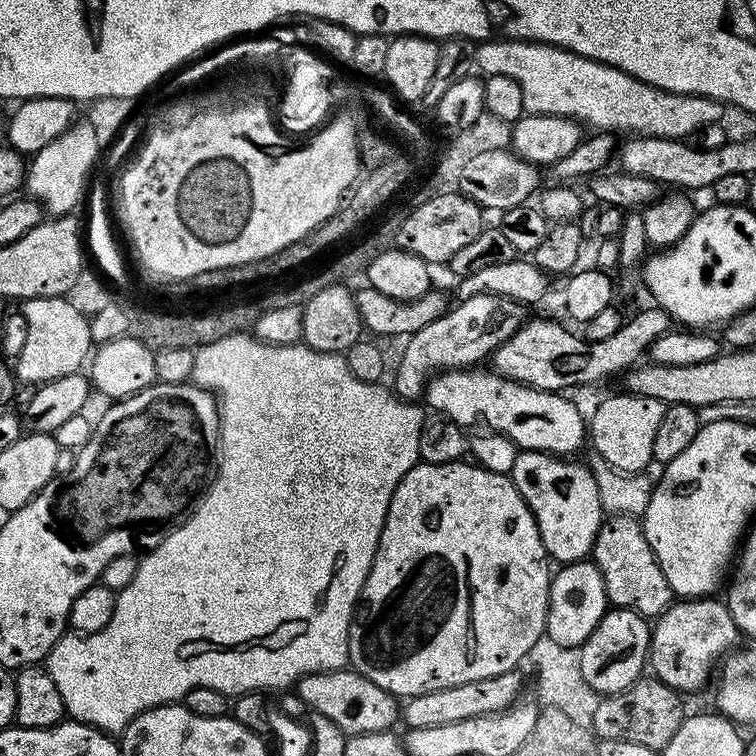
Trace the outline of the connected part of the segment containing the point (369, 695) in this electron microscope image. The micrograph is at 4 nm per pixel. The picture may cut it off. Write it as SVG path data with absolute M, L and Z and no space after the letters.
M341 670L338 672L315 672L309 676L303 676L294 685L294 691L299 695L308 707L309 713L317 712L322 718L330 718L338 730L342 730L345 737L357 736L358 734L374 734L375 732L387 732L395 729L402 716L402 704L391 692L382 690L370 678L366 678L361 672L355 670Z

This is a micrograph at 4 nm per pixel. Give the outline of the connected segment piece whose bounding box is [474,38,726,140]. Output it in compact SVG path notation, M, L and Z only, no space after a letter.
M493 38L476 44L475 71L485 77L505 76L514 78L522 90L525 113L533 116L561 116L575 120L581 125L589 124L596 132L630 132L633 137L657 136L667 140L682 140L695 137L706 126L721 123L725 118L725 105L705 96L674 94L661 88L642 83L638 78L626 74L609 64L574 54L565 48L542 44L535 40L506 40Z

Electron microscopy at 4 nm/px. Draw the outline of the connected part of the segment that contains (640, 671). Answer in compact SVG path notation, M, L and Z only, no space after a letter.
M609 607L588 640L578 648L581 656L581 678L600 696L618 694L645 675L651 647L652 628L649 617L629 608Z

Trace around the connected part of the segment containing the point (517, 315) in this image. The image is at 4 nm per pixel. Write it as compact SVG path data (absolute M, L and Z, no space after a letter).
M478 294L453 303L442 318L434 318L430 326L422 326L414 335L407 337L404 353L396 364L394 391L401 400L419 401L425 385L433 374L441 370L467 369L487 361L497 346L506 342L520 329L526 319L525 305L505 296Z

